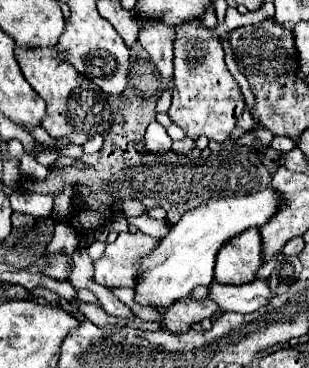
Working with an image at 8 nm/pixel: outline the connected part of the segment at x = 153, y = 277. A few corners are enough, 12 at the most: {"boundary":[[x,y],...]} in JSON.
{"boundary":[[267,186],[191,208],[143,258],[135,300],[215,280],[227,240],[283,206]]}

